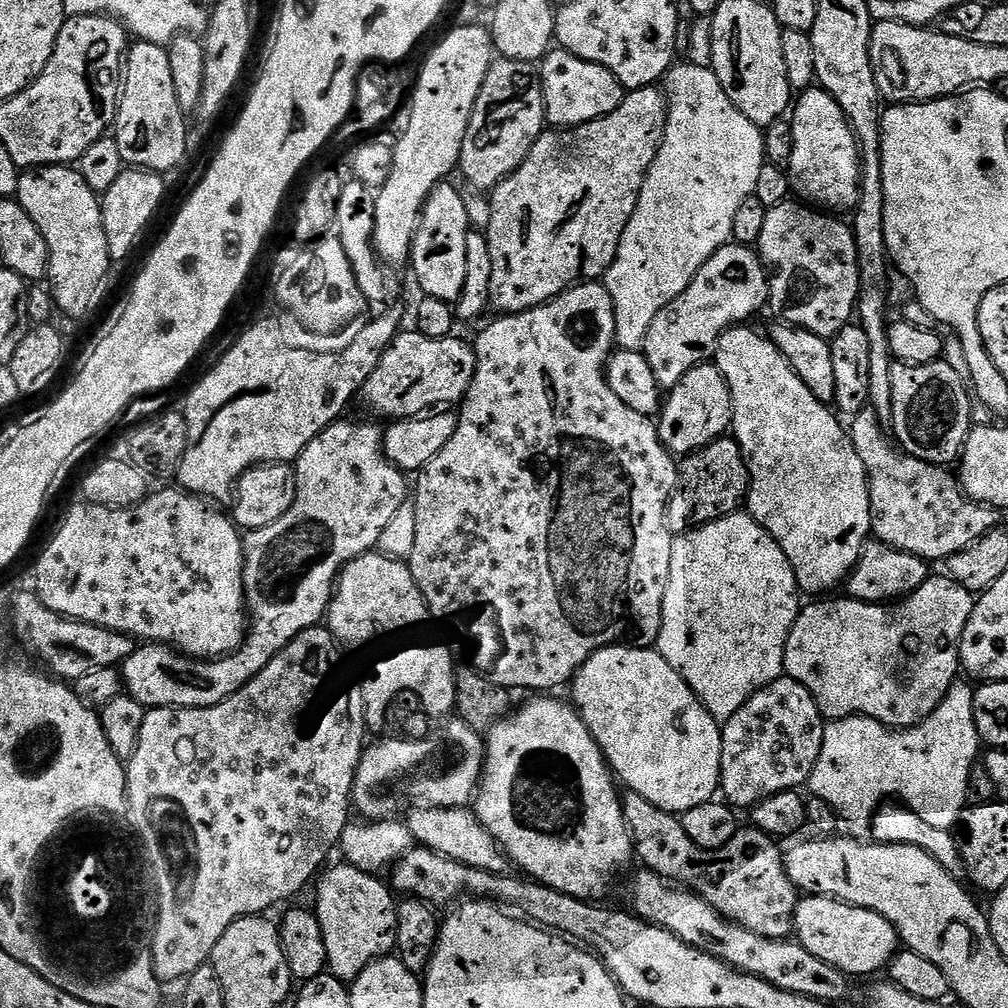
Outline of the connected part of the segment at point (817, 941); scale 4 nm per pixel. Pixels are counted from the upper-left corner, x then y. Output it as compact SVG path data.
M805 895L792 915L795 939L822 962L834 966L849 978L883 973L898 951L894 926L882 914L844 904L830 896Z

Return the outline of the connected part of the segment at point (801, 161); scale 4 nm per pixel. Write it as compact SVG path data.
M819 86L795 97L790 112L794 154L786 166L788 182L803 203L832 214L851 213L860 197L860 148L842 106Z

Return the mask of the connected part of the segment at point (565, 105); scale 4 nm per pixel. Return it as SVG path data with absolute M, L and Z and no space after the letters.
M563 50L549 51L538 64L540 89L544 95L544 118L553 129L577 128L610 114L624 100L626 89L606 70Z

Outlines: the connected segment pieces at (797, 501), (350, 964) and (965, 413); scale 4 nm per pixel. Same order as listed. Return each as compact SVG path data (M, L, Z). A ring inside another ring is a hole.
M733 326L729 328L721 336L720 343L716 345L714 353L714 363L726 378L732 395L732 427L730 432L734 439L740 443L740 449L748 467L749 486L746 511L772 535L774 542L778 542L778 546L782 546L782 554L786 554L786 558L790 558L790 566L794 570L796 586L801 593L808 595L809 592L812 595L809 597L816 598L821 594L831 593L828 591L835 584L843 585L847 581L848 575L852 573L858 558L864 552L864 545L869 543L872 519L870 518L868 472L862 466L862 458L858 458L858 450L854 450L854 442L848 437L848 428L845 425L840 425L839 418L841 419L841 417L825 401L814 398L814 394L810 394L810 390L806 390L806 382L802 382L802 378L798 378L798 374L792 369L790 362L786 362L784 355L774 347L771 339L765 333L763 336L762 333L755 332L754 329L748 327L752 326Z
M339 862L331 868L325 867L315 881L316 905L314 911L322 926L322 939L326 942L327 971L334 978L351 982L370 966L370 962L380 960L389 955L396 947L396 905L397 897L387 883L384 884L373 873L355 868L353 864Z
M937 362L934 364L923 364L922 366L914 366L913 364L897 363L892 370L892 423L890 425L891 435L894 437L895 443L904 451L909 452L914 458L926 461L927 464L939 464L941 466L948 466L959 461L960 453L964 451L964 443L968 441L969 434L972 433L974 421L972 418L972 405L974 403L973 397L970 395L969 385L966 383L965 377L960 376L945 362Z

